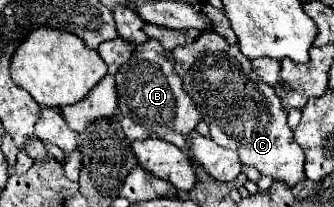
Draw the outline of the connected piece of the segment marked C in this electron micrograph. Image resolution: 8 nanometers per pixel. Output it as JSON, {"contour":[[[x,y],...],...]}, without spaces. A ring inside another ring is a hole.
{"contour":[[[205,31],[205,33],[201,33],[193,43],[177,45],[169,55],[171,55],[171,59],[173,59],[173,71],[175,71],[175,75],[179,75],[179,77],[183,79],[183,89],[191,95],[191,99],[193,99],[193,103],[197,105],[197,109],[199,109],[203,121],[211,123],[211,125],[209,125],[209,127],[211,127],[211,139],[213,139],[217,145],[221,145],[221,147],[229,147],[229,149],[237,151],[239,161],[241,161],[243,165],[251,165],[251,167],[255,167],[259,173],[263,173],[263,175],[271,175],[275,181],[285,181],[287,185],[295,185],[297,181],[305,179],[305,171],[303,171],[303,149],[297,145],[297,141],[293,139],[293,129],[287,125],[287,111],[285,111],[285,107],[283,107],[279,95],[275,93],[275,89],[259,79],[259,75],[257,75],[255,69],[251,67],[251,59],[247,59],[247,57],[239,51],[239,45],[237,45],[237,43],[235,43],[235,45],[229,45],[229,43],[227,43],[221,35],[217,35],[215,31]]]}

